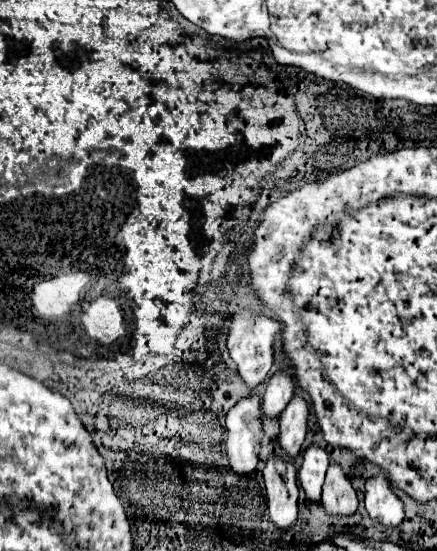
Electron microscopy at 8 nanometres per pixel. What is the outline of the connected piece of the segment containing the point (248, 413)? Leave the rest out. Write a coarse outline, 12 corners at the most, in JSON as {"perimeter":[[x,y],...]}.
{"perimeter":[[262,399],[226,415],[226,453],[236,473],[258,465]]}

